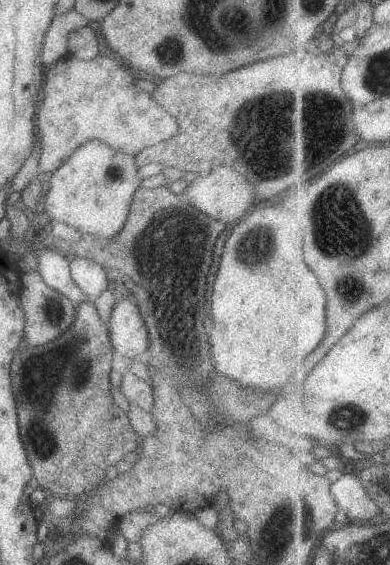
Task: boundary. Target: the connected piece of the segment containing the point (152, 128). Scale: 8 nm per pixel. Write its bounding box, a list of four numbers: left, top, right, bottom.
[35,53,177,175]

